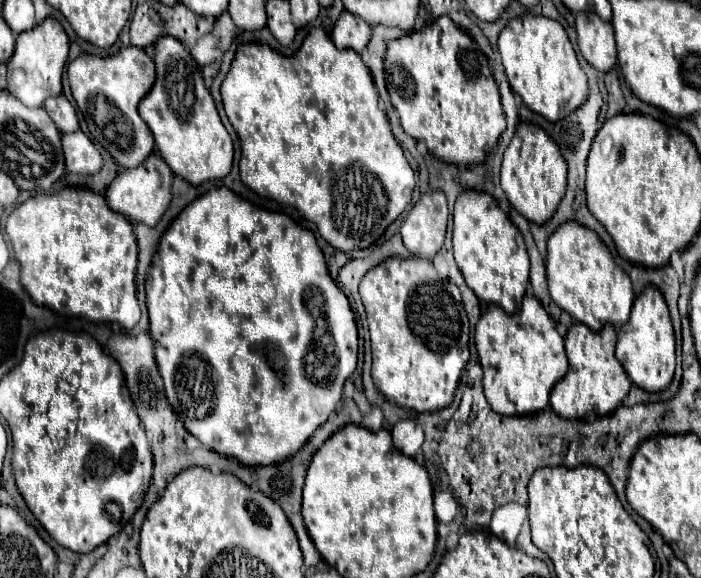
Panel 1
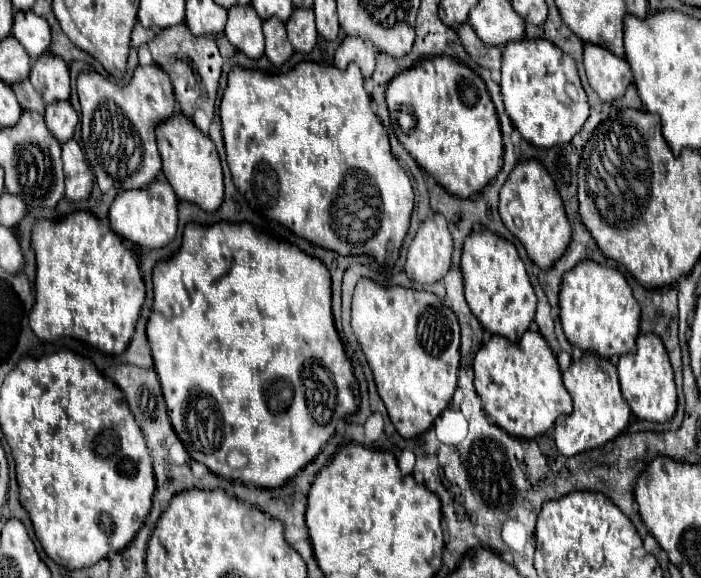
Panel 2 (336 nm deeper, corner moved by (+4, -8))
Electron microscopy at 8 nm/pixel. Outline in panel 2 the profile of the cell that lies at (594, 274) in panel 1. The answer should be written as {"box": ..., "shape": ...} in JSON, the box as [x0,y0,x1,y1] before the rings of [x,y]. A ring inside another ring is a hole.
{"box":[560,260,640,358],"shape":[[[584,260],[566,276],[560,290],[560,322],[568,342],[600,358],[632,352],[640,330],[640,306],[626,278],[608,266]]]}

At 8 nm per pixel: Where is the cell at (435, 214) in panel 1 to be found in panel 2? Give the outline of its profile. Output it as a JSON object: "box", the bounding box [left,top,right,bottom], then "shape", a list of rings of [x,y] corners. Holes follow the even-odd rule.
{"box":[406,214,454,284],"shape":[[[432,214],[420,224],[408,248],[406,276],[420,284],[440,282],[452,266],[452,248],[454,242],[446,218]]]}

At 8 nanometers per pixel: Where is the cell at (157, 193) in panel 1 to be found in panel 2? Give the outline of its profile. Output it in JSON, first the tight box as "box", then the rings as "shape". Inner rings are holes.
{"box":[110,180,178,248],"shape":[[[154,180],[140,190],[120,192],[110,206],[110,228],[124,240],[142,248],[162,248],[174,240],[178,228],[178,198],[166,180]]]}

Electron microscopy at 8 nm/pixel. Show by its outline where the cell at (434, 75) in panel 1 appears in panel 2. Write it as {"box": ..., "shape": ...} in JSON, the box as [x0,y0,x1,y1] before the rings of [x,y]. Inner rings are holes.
{"box":[386,56,504,198],"shape":[[[436,56],[436,58],[422,60],[418,68],[404,70],[388,84],[386,102],[388,102],[388,110],[390,110],[392,128],[400,140],[400,144],[418,162],[420,168],[424,168],[428,174],[432,174],[436,178],[436,182],[446,192],[450,192],[458,198],[470,198],[472,194],[478,194],[486,184],[490,184],[496,178],[496,174],[502,166],[502,154],[504,154],[498,116],[496,116],[496,110],[494,110],[494,104],[490,100],[484,80],[476,72],[466,70],[466,66],[462,62],[456,62],[448,56]],[[408,104],[414,110],[412,116],[416,122],[410,132],[404,132],[398,126],[398,112],[402,110],[402,106],[406,108]]]}

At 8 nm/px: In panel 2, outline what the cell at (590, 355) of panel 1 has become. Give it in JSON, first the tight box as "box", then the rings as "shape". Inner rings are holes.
{"box":[554,352,632,456],"shape":[[[586,352],[582,358],[572,362],[572,366],[562,374],[562,378],[566,390],[572,396],[574,410],[568,416],[560,416],[554,424],[554,442],[560,454],[574,456],[584,450],[602,448],[626,430],[632,412],[628,402],[620,394],[618,372],[610,360]]]}

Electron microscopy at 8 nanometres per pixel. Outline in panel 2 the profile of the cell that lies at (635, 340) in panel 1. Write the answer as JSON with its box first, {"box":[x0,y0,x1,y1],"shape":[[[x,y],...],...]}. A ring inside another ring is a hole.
{"box":[618,334,678,422],"shape":[[[642,334],[636,340],[636,352],[624,354],[618,360],[618,376],[622,386],[622,396],[630,404],[632,412],[638,420],[648,422],[670,422],[678,408],[678,396],[676,396],[676,384],[674,384],[674,372],[670,366],[668,352],[662,344],[662,340],[656,334]]]}

